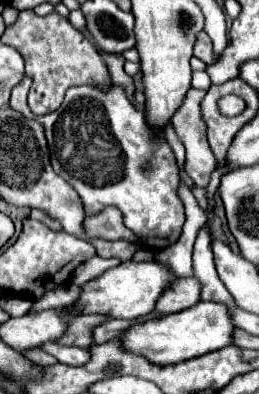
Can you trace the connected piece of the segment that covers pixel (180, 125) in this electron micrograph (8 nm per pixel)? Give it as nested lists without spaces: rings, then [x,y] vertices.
[[[192,88],[172,118],[172,126],[186,146],[186,164],[184,170],[194,180],[196,186],[204,188],[210,182],[210,174],[216,168],[216,156],[212,156],[212,148],[206,138],[206,124],[200,116],[200,104],[206,96],[206,90]]]

